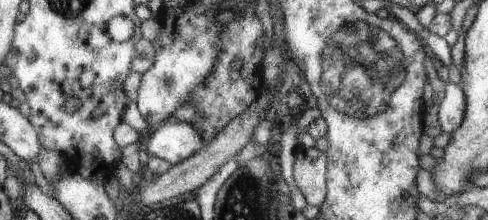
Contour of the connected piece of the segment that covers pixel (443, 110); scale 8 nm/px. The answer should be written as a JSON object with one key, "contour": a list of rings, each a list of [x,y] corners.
{"contour":[[[444,79],[443,98],[438,104],[437,122],[447,134],[452,133],[462,122],[466,110],[466,95],[459,84]]]}

